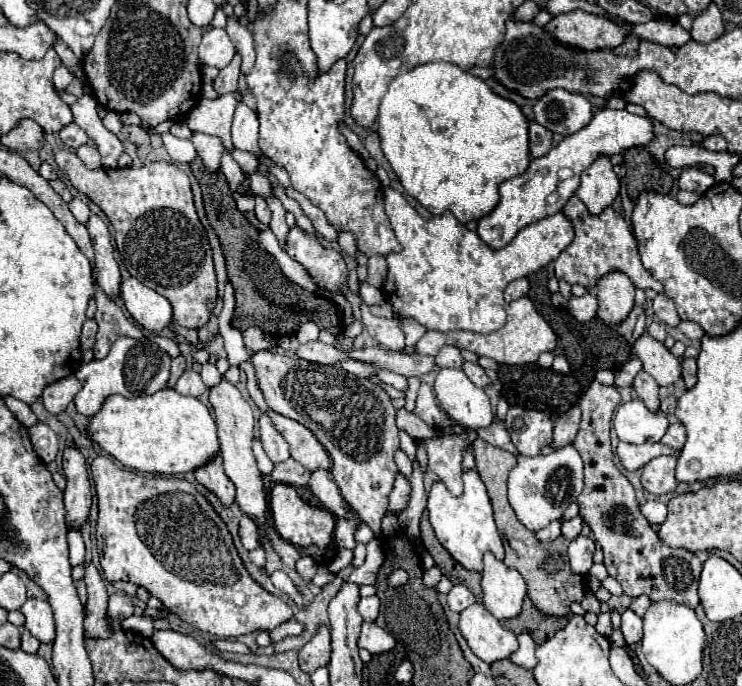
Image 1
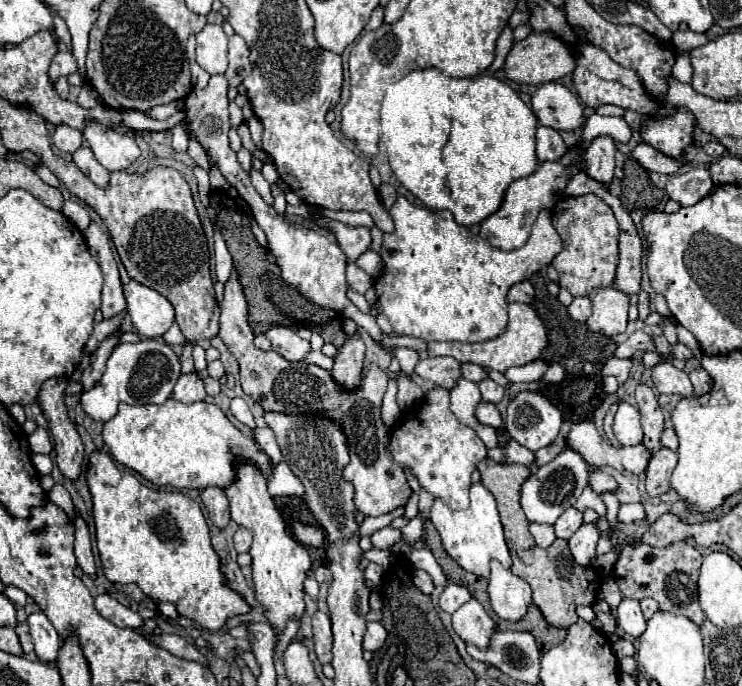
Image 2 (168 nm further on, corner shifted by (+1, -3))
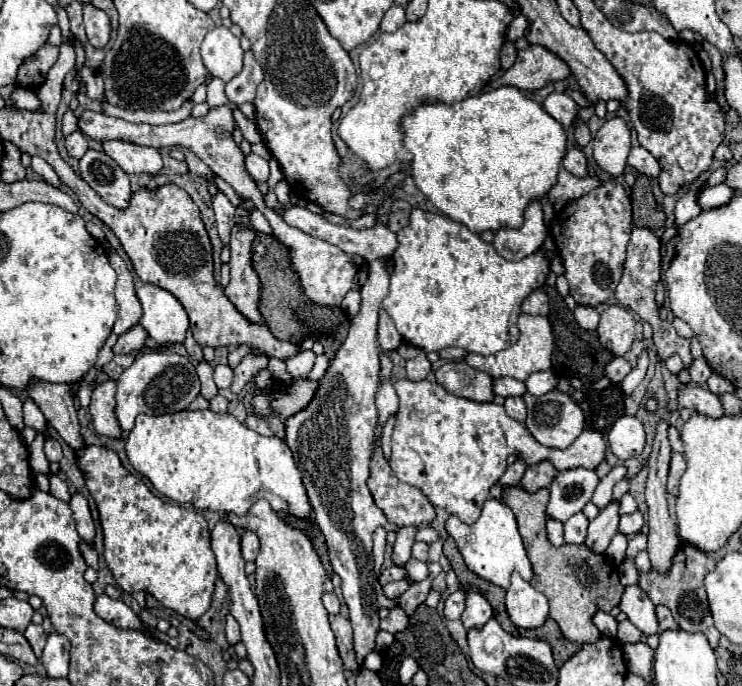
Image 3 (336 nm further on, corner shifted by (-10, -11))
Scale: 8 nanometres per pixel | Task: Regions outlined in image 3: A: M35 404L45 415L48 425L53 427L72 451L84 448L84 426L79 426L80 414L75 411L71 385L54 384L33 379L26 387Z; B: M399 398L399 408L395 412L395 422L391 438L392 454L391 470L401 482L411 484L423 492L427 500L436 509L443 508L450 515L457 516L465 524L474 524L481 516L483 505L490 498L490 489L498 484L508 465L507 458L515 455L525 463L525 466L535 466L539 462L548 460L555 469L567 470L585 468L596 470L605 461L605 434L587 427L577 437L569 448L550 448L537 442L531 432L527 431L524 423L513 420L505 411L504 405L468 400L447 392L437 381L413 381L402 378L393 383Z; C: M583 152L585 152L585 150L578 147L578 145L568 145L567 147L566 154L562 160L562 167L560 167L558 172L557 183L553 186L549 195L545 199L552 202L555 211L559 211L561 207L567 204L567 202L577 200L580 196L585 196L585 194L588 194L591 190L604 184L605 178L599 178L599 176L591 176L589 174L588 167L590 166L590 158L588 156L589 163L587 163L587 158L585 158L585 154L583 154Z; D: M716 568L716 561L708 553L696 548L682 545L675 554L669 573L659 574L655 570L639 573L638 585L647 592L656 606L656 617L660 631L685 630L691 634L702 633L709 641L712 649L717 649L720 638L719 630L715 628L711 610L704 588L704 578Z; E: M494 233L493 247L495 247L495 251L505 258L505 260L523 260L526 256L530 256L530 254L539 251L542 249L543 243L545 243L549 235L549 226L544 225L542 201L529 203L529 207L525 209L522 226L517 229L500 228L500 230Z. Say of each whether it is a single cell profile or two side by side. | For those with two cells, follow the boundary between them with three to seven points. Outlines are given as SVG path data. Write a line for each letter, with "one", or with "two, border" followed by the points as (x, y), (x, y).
A: one
B: one
C: two, border (562, 167), (565, 167), (578, 177), (590, 175)
D: two, border (656, 607), (659, 604), (664, 605), (670, 611), (679, 628)
E: one

